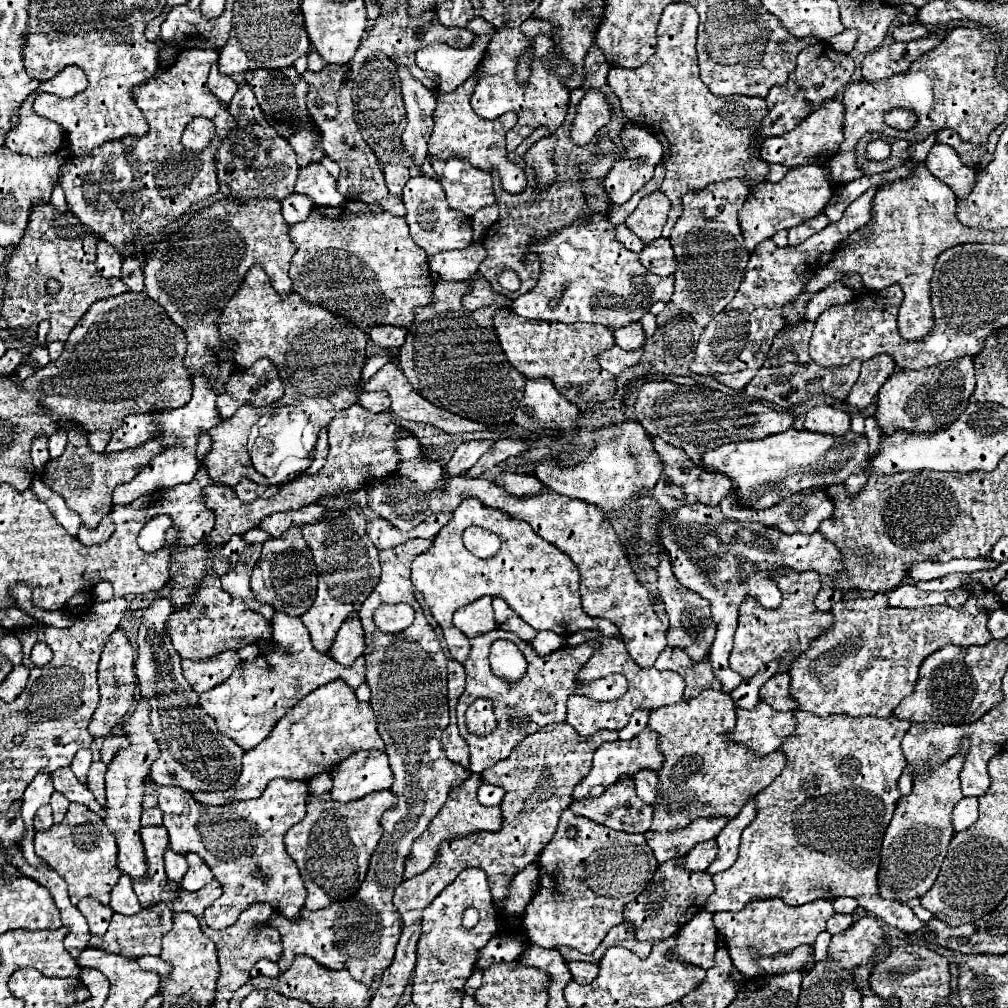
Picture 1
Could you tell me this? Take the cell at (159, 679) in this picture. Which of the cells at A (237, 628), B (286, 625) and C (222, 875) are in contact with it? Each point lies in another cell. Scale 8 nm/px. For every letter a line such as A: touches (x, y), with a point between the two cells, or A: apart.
A: touches (170, 638)
B: touches (216, 726)
C: touches (170, 785)

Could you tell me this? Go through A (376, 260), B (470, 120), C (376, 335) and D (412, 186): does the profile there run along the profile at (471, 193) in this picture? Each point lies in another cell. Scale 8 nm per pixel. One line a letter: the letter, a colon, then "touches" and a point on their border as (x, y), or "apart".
A: apart
B: touches (460, 157)
C: apart
D: touches (448, 202)

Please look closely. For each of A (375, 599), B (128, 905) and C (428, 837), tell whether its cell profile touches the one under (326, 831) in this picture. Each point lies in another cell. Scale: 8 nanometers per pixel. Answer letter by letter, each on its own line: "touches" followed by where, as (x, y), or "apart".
A: touches (369, 859)
B: apart
C: apart

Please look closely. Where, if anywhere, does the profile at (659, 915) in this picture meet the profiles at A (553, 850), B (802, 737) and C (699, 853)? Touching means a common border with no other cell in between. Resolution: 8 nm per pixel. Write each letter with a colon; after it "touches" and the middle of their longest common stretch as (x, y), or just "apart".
A: touches (639, 893)
B: touches (712, 892)
C: touches (689, 869)

